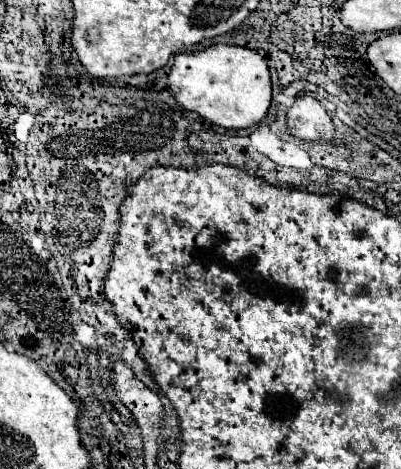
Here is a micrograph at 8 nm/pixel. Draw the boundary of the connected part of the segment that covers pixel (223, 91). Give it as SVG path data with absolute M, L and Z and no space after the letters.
M215 43L199 53L177 55L167 85L181 107L225 129L243 129L259 123L271 105L271 79L265 59L237 45Z

